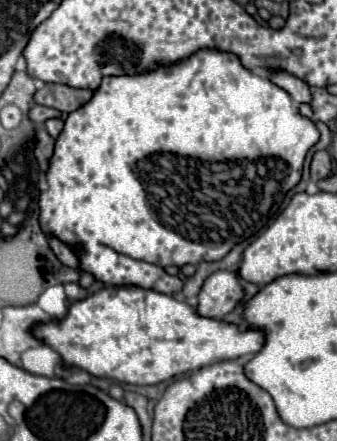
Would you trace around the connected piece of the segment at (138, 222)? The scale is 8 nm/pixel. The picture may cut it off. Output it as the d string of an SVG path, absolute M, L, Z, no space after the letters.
M202 48L194 52L190 58L172 62L172 64L158 64L150 72L134 74L134 76L108 76L102 80L102 84L96 88L94 96L80 106L78 110L70 112L64 130L56 138L54 154L50 158L48 170L46 170L46 182L48 190L40 194L38 206L40 206L40 228L50 238L62 240L72 250L76 246L96 246L104 244L112 250L126 254L134 260L144 260L156 266L182 266L182 264L200 264L204 260L214 262L222 260L238 242L248 240L250 236L256 236L262 228L266 228L278 214L280 206L284 202L284 196L288 190L292 190L302 176L302 164L306 158L306 152L310 146L318 142L320 134L312 120L304 118L296 104L292 112L292 98L288 92L284 92L280 86L270 82L268 78L256 76L250 70L246 70L236 54L222 52L222 50L210 50Z

